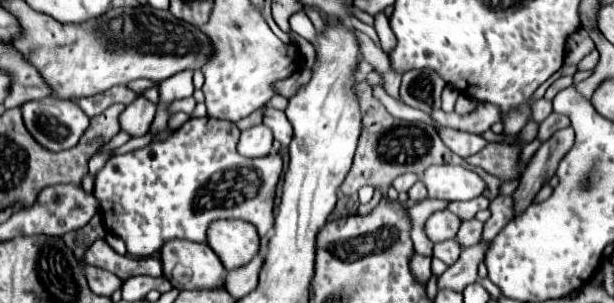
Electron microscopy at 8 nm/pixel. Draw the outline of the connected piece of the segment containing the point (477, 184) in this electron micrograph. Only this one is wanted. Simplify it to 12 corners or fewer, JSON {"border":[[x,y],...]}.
{"border":[[430,166],[420,180],[430,198],[472,200],[486,190],[476,172]]}

